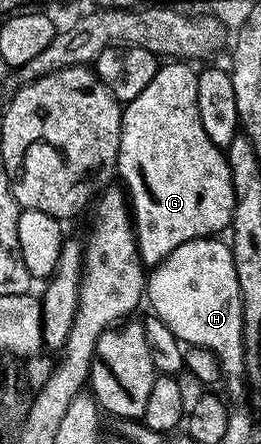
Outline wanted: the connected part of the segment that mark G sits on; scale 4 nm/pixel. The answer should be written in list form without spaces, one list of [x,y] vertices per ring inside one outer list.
[[[169,60],[164,64],[158,65],[155,76],[151,79],[151,84],[135,96],[135,100],[124,103],[121,111],[121,139],[119,140],[119,156],[117,157],[116,173],[121,174],[120,185],[123,187],[128,199],[129,209],[133,212],[133,228],[137,232],[137,247],[139,256],[146,267],[152,268],[157,266],[179,244],[187,244],[187,240],[196,238],[208,238],[210,236],[220,235],[220,230],[228,231],[233,221],[233,209],[235,208],[235,188],[231,184],[231,168],[227,164],[222,147],[211,144],[207,140],[207,132],[203,132],[203,123],[199,120],[199,104],[197,103],[197,76],[198,71],[192,70],[190,63],[185,60]]]

